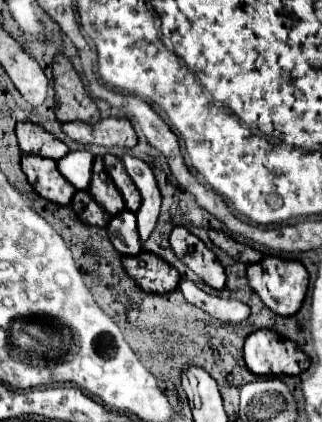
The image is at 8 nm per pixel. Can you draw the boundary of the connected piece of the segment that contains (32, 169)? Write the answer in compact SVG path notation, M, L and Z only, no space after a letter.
M24 155L22 157L22 171L26 173L30 185L34 187L34 191L38 195L42 195L44 199L50 199L58 205L70 203L70 199L76 193L76 187L60 175L54 159Z

